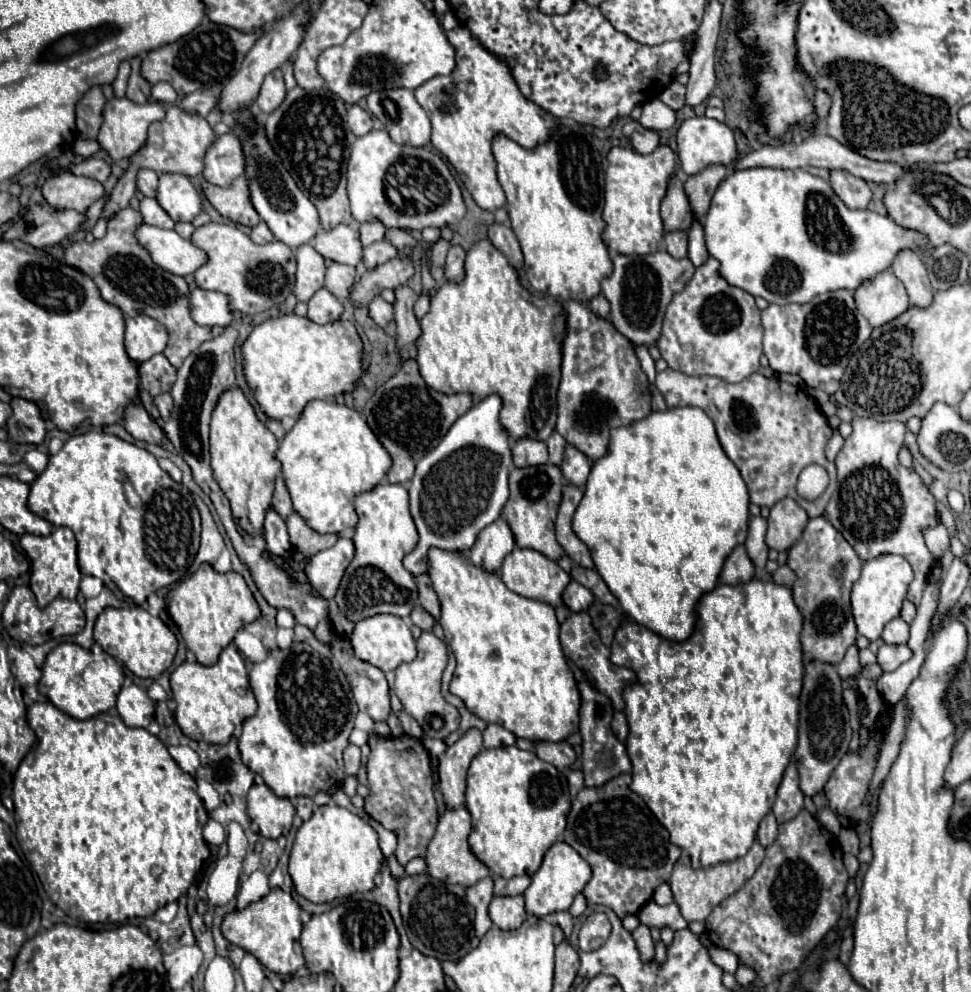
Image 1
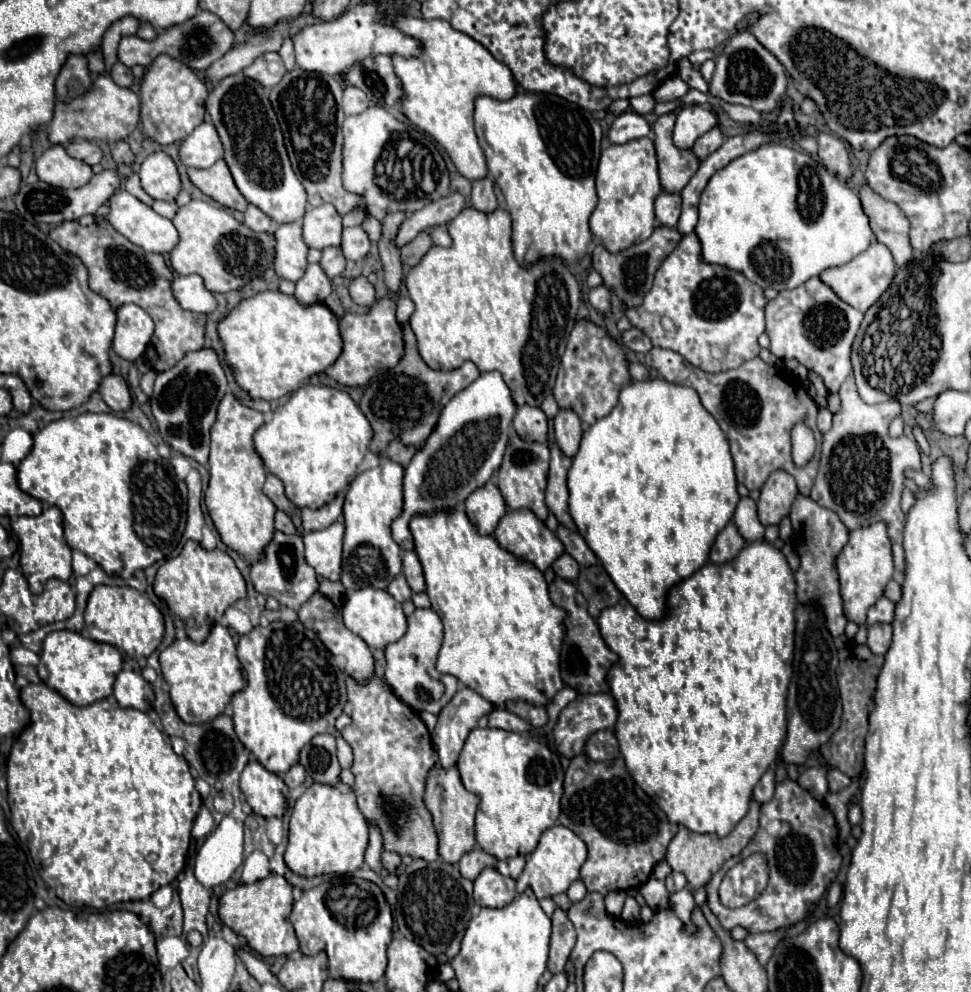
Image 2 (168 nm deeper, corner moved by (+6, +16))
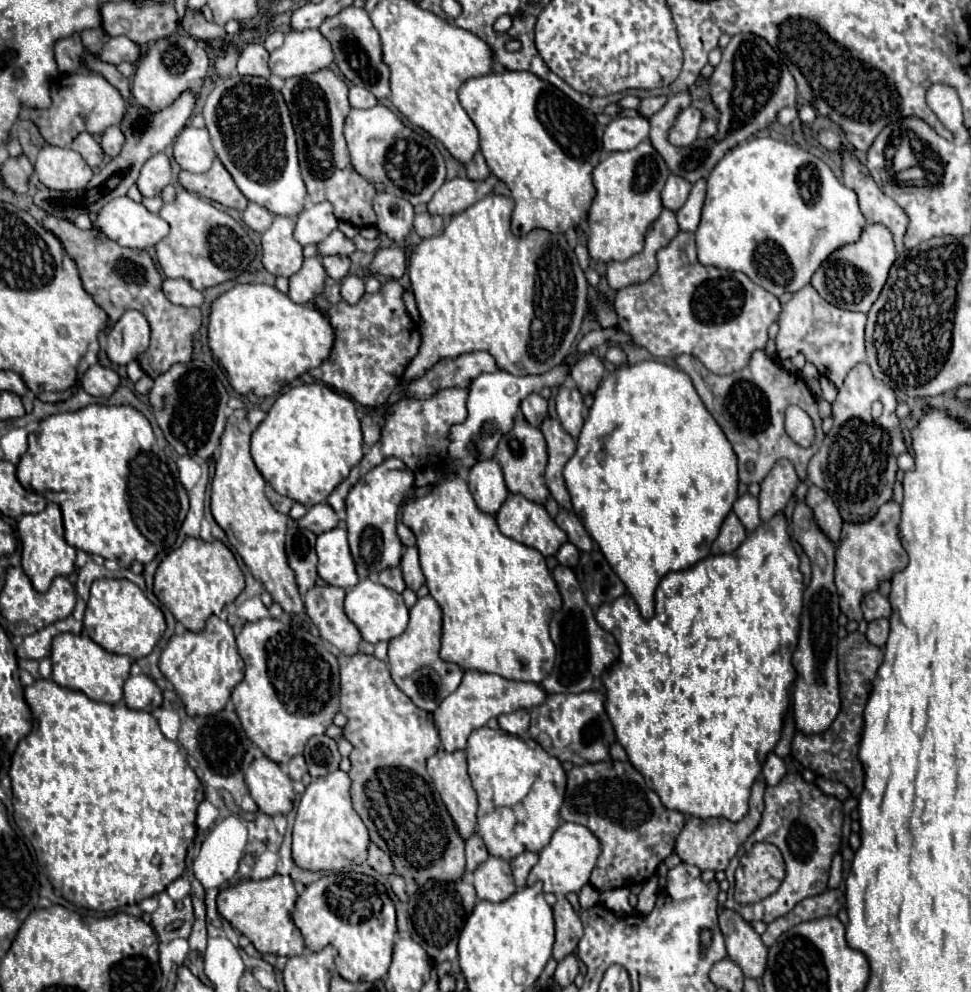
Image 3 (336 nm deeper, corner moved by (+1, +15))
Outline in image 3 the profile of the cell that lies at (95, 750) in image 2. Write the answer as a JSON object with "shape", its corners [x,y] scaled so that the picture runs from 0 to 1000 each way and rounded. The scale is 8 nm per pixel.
{"shape":[[[38,684],[34,691],[26,693],[25,704],[28,711],[32,713],[34,725],[36,725],[36,735],[20,747],[15,761],[12,763],[9,783],[13,798],[14,827],[21,836],[24,836],[26,844],[32,848],[34,856],[37,858],[38,868],[46,872],[48,884],[53,892],[63,898],[63,902],[75,910],[77,914],[88,914],[96,918],[114,918],[129,913],[129,910],[139,910],[149,904],[158,904],[166,900],[176,888],[188,882],[191,878],[191,864],[193,864],[193,854],[201,844],[199,836],[199,826],[203,820],[205,809],[209,807],[209,793],[201,777],[193,771],[191,761],[186,759],[184,751],[180,747],[170,745],[170,741],[164,735],[164,729],[160,723],[156,723],[149,717],[139,717],[129,713],[129,709],[102,709],[92,705],[88,699],[69,695],[59,691],[53,684]]]}

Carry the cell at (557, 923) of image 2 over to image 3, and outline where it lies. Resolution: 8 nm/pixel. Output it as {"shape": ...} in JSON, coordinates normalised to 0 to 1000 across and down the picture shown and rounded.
{"shape":[[[582,902],[574,904],[574,910],[570,912],[570,926],[572,926],[570,967],[578,969],[582,963],[592,961],[594,951],[600,941],[600,932]]]}

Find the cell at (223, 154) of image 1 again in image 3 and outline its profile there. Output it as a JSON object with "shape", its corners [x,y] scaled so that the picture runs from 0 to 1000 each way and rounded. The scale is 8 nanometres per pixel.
{"shape":[[[191,128],[180,140],[178,160],[188,172],[199,172],[199,174],[213,172],[221,160],[221,152],[217,148],[213,130]]]}

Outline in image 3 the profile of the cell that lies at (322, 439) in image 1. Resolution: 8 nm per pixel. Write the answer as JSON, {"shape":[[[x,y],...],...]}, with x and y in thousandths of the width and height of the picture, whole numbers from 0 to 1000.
{"shape":[[[312,386],[287,398],[258,439],[261,465],[279,491],[316,511],[335,505],[374,461],[374,436],[361,402],[333,386]]]}

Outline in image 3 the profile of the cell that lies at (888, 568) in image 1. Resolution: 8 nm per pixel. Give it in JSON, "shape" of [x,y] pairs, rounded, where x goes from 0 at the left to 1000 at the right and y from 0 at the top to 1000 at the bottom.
{"shape":[[[913,505],[907,509],[903,519],[891,527],[868,527],[866,541],[862,547],[862,572],[860,572],[860,590],[864,598],[866,616],[878,624],[887,626],[887,604],[891,598],[901,596],[907,586],[918,584],[922,576],[932,574],[932,553],[924,541],[928,511],[922,505]]]}

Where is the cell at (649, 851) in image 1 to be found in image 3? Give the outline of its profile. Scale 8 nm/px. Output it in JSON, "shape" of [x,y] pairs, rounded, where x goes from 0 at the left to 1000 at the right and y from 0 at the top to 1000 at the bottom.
{"shape":[[[617,767],[590,773],[584,779],[584,801],[578,824],[602,832],[619,848],[619,862],[609,880],[615,898],[664,890],[675,882],[677,872],[693,860],[695,846],[705,832],[705,822],[681,811],[662,781],[648,767]]]}

